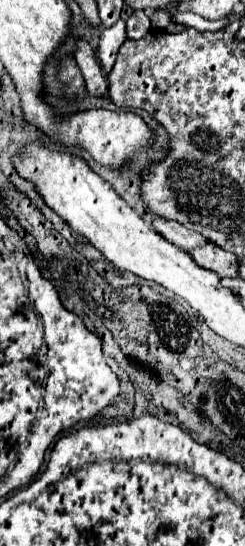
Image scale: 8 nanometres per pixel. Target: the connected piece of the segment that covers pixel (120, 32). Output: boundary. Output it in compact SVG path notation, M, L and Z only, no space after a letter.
M122 18L114 26L102 30L102 38L100 38L96 54L102 62L104 72L110 72L110 68L114 66L116 54L118 54L120 46L124 44L124 40L126 40L126 22Z

